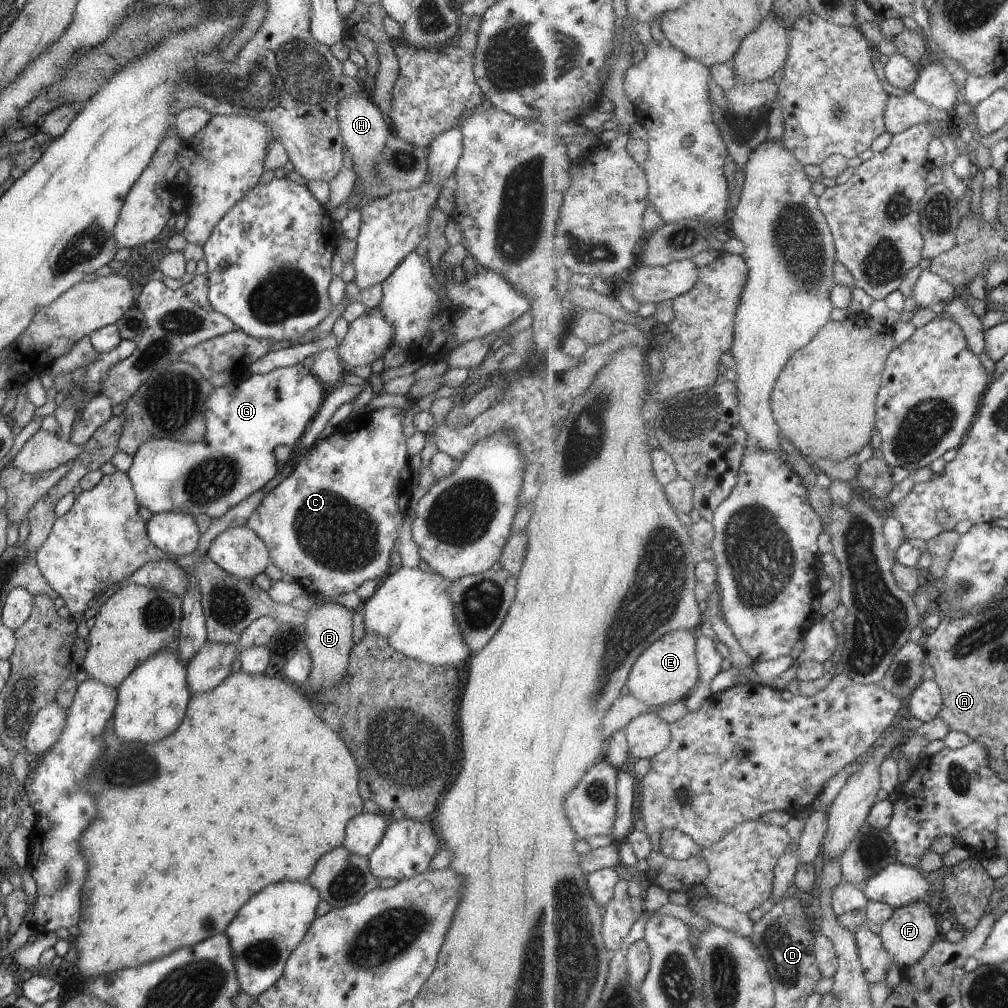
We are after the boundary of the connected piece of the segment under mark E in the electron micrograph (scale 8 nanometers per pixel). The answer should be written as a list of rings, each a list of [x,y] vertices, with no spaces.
[[[680,630],[665,635],[637,659],[629,675],[629,691],[652,707],[685,700],[701,681],[697,651],[697,638],[692,631]]]

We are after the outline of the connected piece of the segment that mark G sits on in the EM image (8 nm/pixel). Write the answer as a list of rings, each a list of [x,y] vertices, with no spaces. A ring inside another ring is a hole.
[[[301,363],[212,387],[205,400],[205,434],[201,440],[150,438],[130,456],[132,461],[126,473],[136,503],[151,514],[172,512],[193,517],[205,515],[211,520],[219,518],[279,472],[274,448],[297,444],[324,396],[318,379]],[[181,474],[185,486],[189,486],[189,500],[173,504],[167,492]]]

